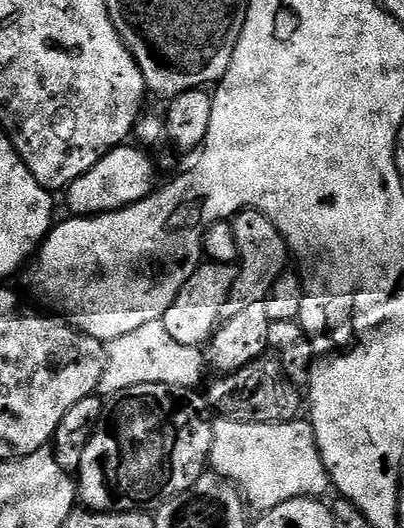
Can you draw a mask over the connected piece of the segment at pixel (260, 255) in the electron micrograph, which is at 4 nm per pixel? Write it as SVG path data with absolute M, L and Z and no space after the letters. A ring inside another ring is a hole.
M247 209L240 211L231 220L235 241L237 242L237 276L235 285L231 285L231 293L227 293L227 305L223 305L222 320L229 320L238 316L243 309L256 305L258 301L265 301L271 293L271 285L281 275L286 274L288 263L291 263L291 252L283 233L262 211Z

